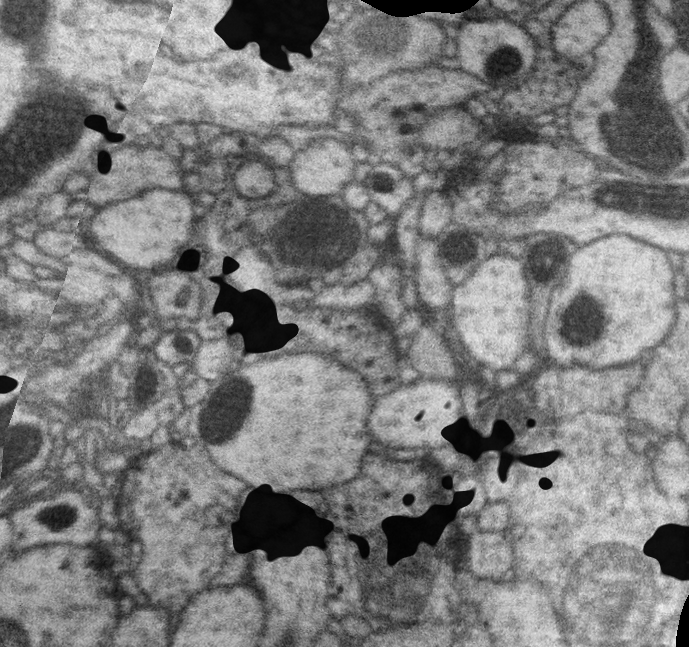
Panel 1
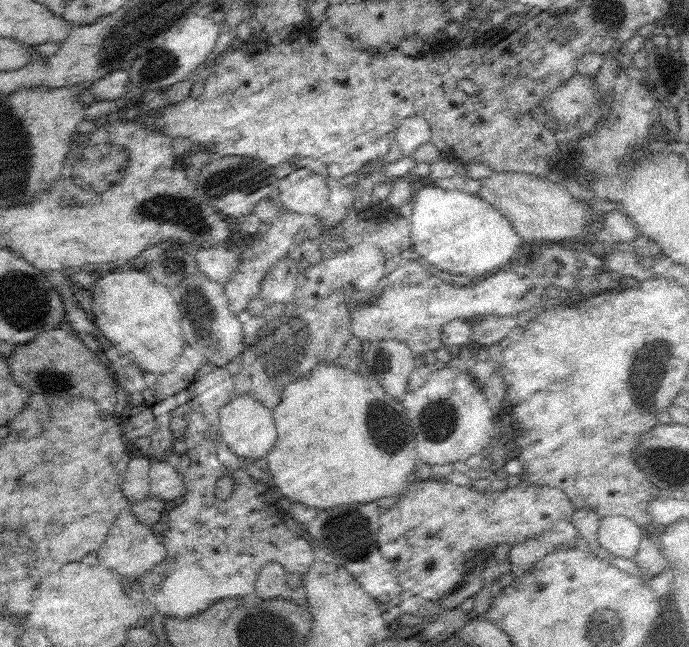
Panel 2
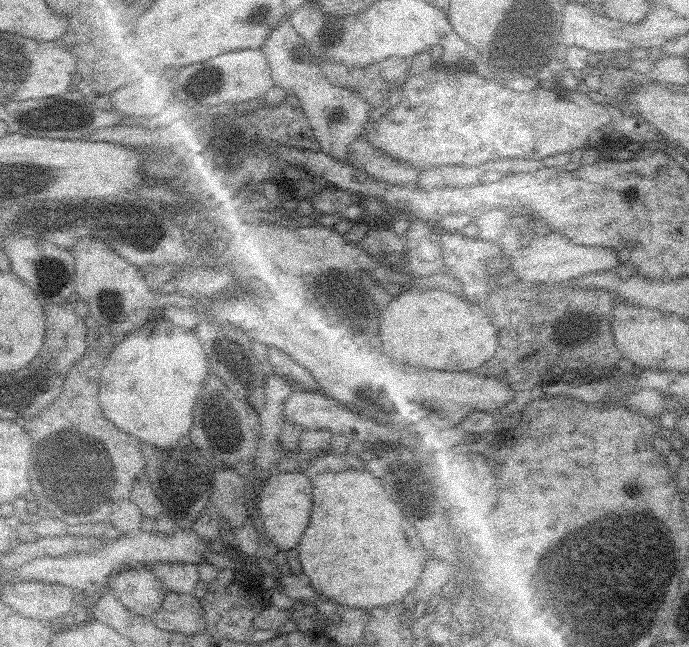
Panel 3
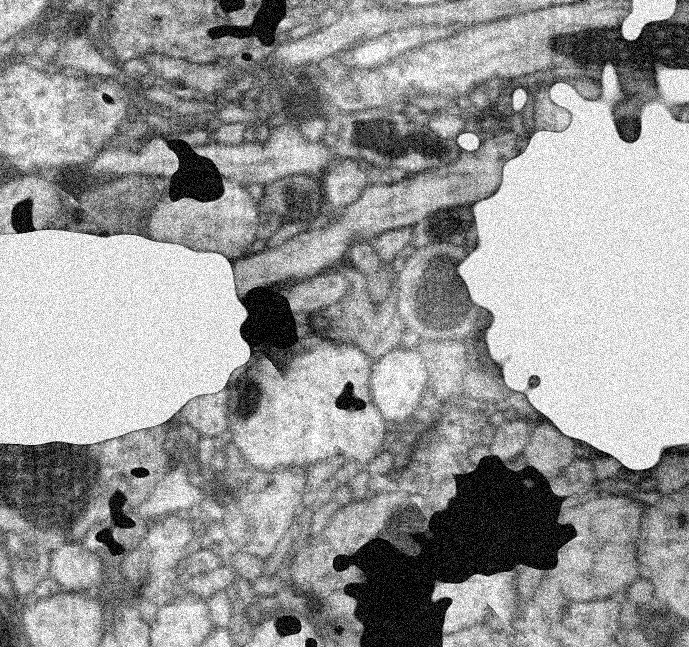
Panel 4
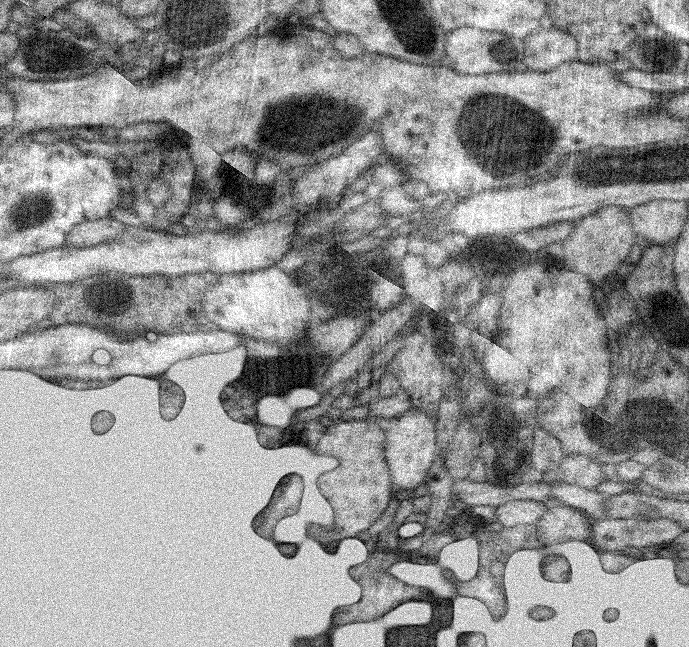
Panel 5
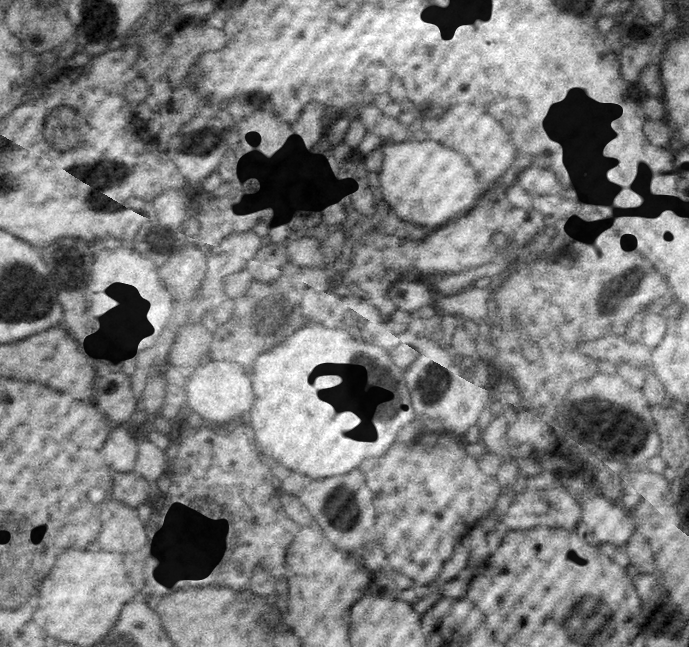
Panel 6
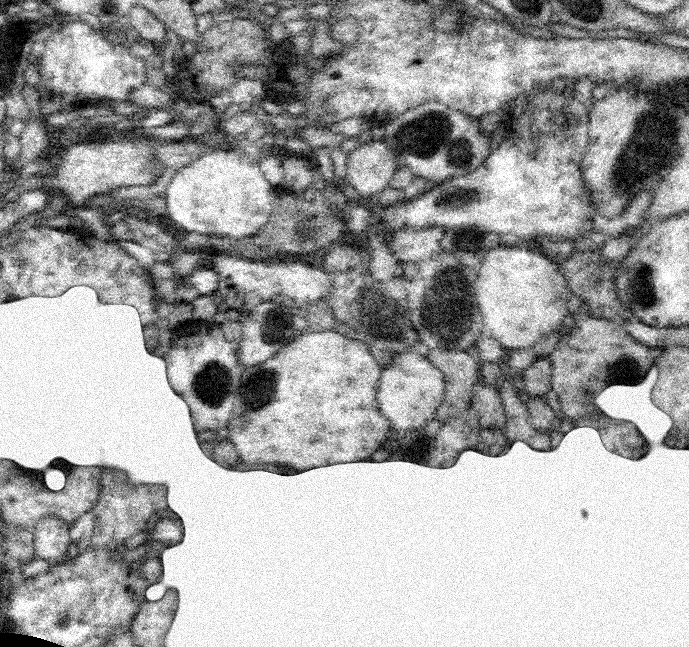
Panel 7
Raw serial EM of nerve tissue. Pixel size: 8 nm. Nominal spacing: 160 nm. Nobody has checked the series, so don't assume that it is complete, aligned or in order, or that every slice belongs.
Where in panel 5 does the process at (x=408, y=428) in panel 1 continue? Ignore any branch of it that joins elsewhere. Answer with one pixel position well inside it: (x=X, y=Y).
(x=409, y=442)

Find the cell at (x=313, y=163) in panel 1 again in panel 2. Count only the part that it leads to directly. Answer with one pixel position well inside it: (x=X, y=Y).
(x=304, y=193)

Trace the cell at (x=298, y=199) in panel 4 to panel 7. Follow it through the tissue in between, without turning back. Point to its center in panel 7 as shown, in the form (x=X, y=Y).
(x=297, y=177)

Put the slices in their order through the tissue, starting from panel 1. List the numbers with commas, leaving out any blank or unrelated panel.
1, 6, 2, 7, 4, 3, 5

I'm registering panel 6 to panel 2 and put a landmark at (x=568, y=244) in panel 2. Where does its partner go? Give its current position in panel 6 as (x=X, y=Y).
(x=517, y=192)

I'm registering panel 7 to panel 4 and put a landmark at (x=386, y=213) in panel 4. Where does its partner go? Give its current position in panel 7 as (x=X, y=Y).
(x=402, y=221)

